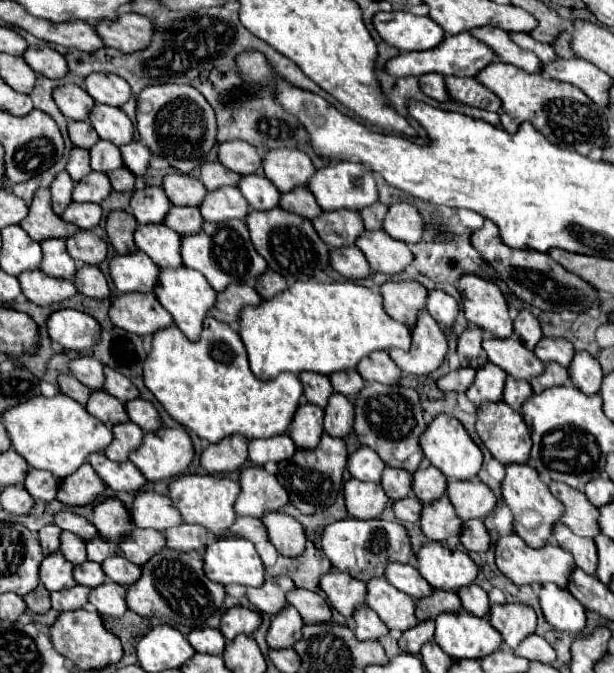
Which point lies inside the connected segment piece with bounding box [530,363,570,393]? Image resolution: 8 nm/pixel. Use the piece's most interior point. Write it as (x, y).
(554, 375)

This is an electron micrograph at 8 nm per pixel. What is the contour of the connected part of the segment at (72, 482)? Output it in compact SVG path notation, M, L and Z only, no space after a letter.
M84 463L76 473L68 475L68 479L62 479L58 501L70 507L82 507L94 503L106 489L106 483L94 473L94 467L90 463Z

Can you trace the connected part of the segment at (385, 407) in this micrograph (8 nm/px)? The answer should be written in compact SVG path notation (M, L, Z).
M366 383L366 387L350 401L356 409L354 433L358 435L358 439L366 447L374 449L388 467L400 467L400 469L414 473L424 457L422 449L420 449L420 435L424 433L424 427L426 427L418 393L414 389L406 389L406 387L388 387L382 383Z

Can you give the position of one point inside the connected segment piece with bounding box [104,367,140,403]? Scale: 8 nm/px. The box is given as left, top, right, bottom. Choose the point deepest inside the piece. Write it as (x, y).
(121, 387)

